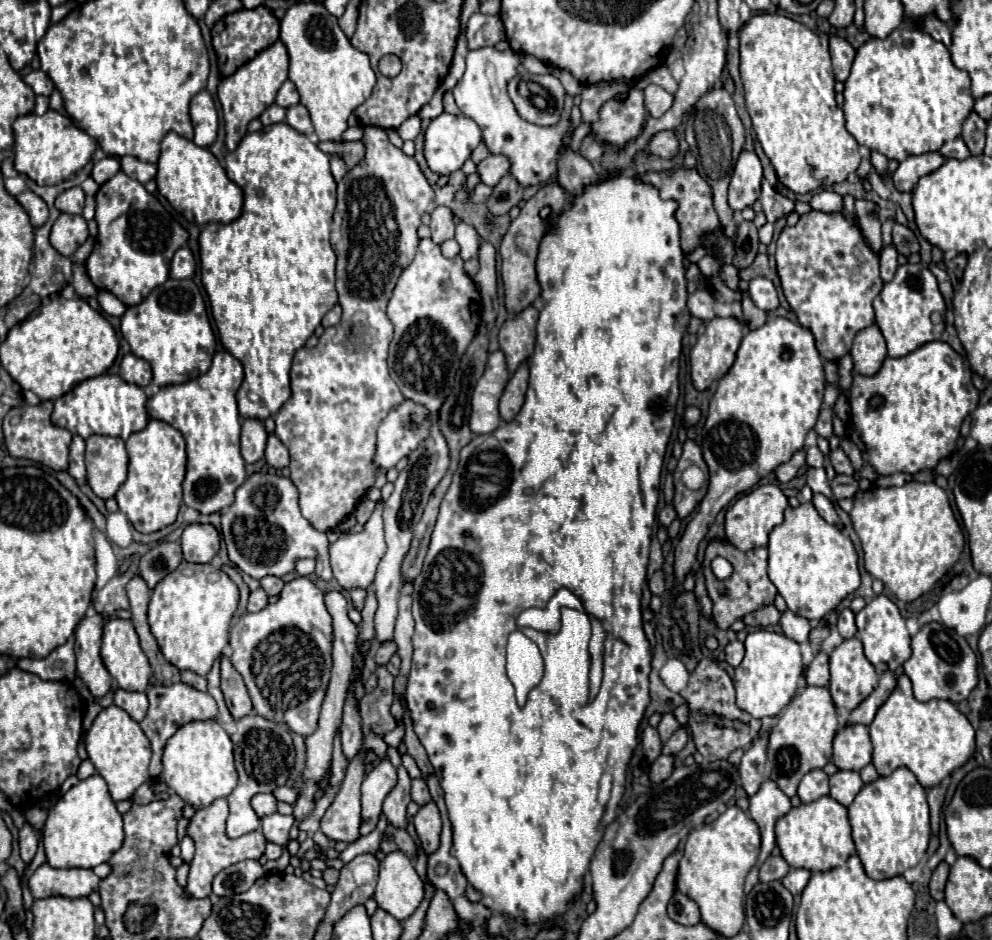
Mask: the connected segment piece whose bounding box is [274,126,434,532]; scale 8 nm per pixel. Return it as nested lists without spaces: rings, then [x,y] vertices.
[[[366,126],[362,142],[366,146],[366,158],[338,182],[338,206],[332,222],[332,248],[338,256],[336,292],[338,304],[342,306],[342,320],[336,326],[326,328],[314,348],[300,348],[296,352],[290,370],[292,396],[274,416],[274,434],[290,450],[290,478],[300,490],[302,516],[320,532],[338,528],[338,524],[356,510],[358,500],[362,500],[366,490],[374,484],[376,430],[388,412],[404,402],[404,396],[390,378],[386,364],[388,344],[394,332],[394,326],[386,316],[386,304],[400,272],[416,254],[420,242],[416,230],[434,200],[434,190],[422,174],[416,158],[406,156],[396,148],[388,140],[384,128]]]

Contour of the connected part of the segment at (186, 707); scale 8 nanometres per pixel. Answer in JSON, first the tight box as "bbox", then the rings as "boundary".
{"bbox":[140,682,218,778],"boundary":[[[176,682],[176,684],[170,684],[170,686],[152,686],[148,692],[148,700],[150,700],[150,708],[148,708],[148,714],[144,716],[144,720],[140,722],[144,734],[148,736],[150,744],[152,744],[152,762],[150,762],[150,776],[156,778],[160,772],[162,772],[162,750],[166,746],[166,740],[180,728],[184,726],[186,722],[190,720],[206,720],[206,718],[214,718],[218,708],[216,708],[216,702],[214,698],[208,694],[208,692],[200,692],[184,682]]]}

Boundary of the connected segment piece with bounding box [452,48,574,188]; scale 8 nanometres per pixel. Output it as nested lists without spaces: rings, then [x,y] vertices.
[[[480,48],[472,50],[466,56],[466,72],[462,80],[452,90],[458,108],[464,116],[472,118],[480,130],[486,146],[492,154],[506,154],[512,160],[510,174],[526,188],[540,182],[546,182],[556,172],[556,160],[560,154],[562,138],[566,128],[570,126],[573,97],[566,95],[560,122],[556,126],[536,126],[522,120],[506,94],[506,84],[512,76],[516,76],[516,66],[520,64],[520,54],[514,50],[496,50],[496,48]]]

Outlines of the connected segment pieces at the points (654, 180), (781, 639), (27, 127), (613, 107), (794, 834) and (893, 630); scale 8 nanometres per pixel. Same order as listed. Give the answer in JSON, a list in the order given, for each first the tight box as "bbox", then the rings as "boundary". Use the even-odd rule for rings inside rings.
[{"bbox":[636,166,720,254],"boundary":[[[676,166],[676,168],[672,168],[670,174],[668,172],[644,172],[644,174],[636,174],[636,180],[652,184],[660,192],[662,198],[678,202],[676,220],[680,224],[680,246],[682,246],[684,254],[690,254],[700,246],[700,236],[704,232],[720,230],[720,220],[718,220],[718,214],[716,214],[714,204],[712,204],[712,188],[698,174],[696,168]]]},{"bbox":[734,630,804,718],"boundary":[[[756,630],[746,636],[746,656],[736,668],[734,686],[736,686],[736,704],[754,718],[778,716],[800,686],[800,676],[804,670],[800,644],[790,640],[784,634]]]},{"bbox":[14,110,96,186],"boundary":[[[48,110],[42,116],[36,116],[32,112],[20,116],[14,122],[14,150],[16,150],[14,158],[16,170],[20,174],[26,174],[40,186],[50,186],[60,184],[68,180],[74,172],[82,170],[96,150],[96,140],[90,138],[78,126],[74,126],[74,122],[68,116],[56,110]]]},{"bbox":[592,88,648,148],"boundary":[[[630,88],[602,106],[600,118],[592,124],[592,130],[596,132],[598,140],[622,148],[630,138],[642,132],[646,116],[648,110],[644,108],[642,90]]]},{"bbox":[776,796,856,872],"boundary":[[[822,796],[820,800],[800,804],[784,814],[776,822],[776,844],[790,866],[806,868],[810,872],[832,870],[844,864],[848,856],[856,850],[850,836],[848,810],[840,802],[832,800],[832,796]]]},{"bbox":[856,594,910,672],"boundary":[[[884,594],[874,596],[856,614],[856,626],[858,626],[856,636],[862,640],[864,654],[874,664],[876,672],[896,670],[898,666],[902,666],[908,660],[908,656],[910,656],[910,634],[906,630],[906,624],[904,624],[904,618],[902,618],[898,606],[888,596],[884,596]]]}]

